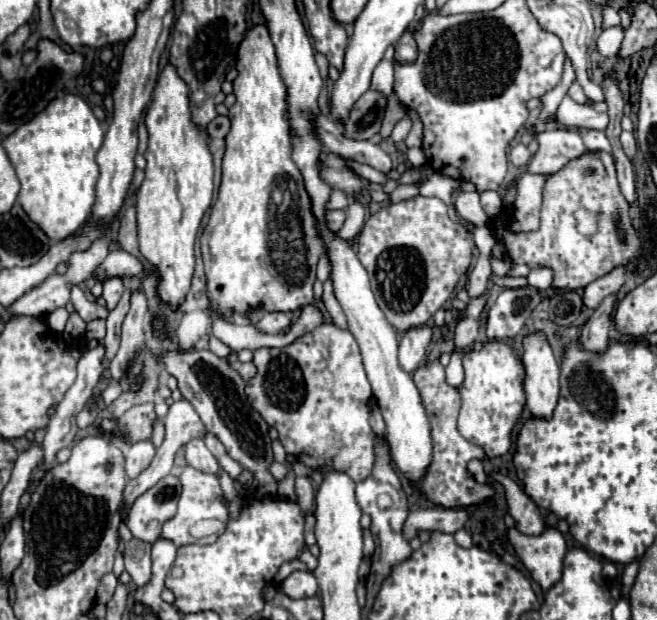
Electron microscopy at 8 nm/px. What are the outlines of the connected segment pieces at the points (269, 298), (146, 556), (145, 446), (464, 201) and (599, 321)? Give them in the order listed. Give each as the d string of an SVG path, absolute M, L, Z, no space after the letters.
M254 25L252 29L244 31L244 39L238 45L238 53L236 53L236 69L238 69L238 77L232 81L234 85L234 95L236 95L236 103L230 109L230 121L232 121L232 129L226 135L226 151L222 157L222 183L220 183L220 191L218 191L218 199L212 205L208 223L200 235L200 249L202 249L202 259L204 259L204 267L206 267L206 275L208 275L208 291L210 291L210 307L220 313L220 315L230 315L232 311L238 311L240 315L248 315L252 307L256 305L264 305L266 311L296 311L300 307L306 305L306 301L314 301L314 279L316 279L316 265L318 259L324 251L324 243L318 237L318 227L316 227L316 217L312 215L310 209L310 197L304 189L304 181L302 175L298 171L298 167L292 161L292 141L290 141L290 133L288 133L288 121L284 119L286 113L286 87L284 81L280 79L280 71L276 67L276 53L268 35L268 29L264 25Z
M130 539L124 547L124 563L126 563L126 571L130 573L132 581L138 585L138 587L144 587L148 585L150 581L150 567L152 567L152 561L150 561L150 543L144 543L140 539Z
M138 441L130 445L130 451L126 453L126 477L128 479L138 477L154 459L154 453L156 451L154 451L152 441Z
M472 191L472 193L458 193L456 199L454 199L454 207L456 207L456 213L462 219L474 223L474 227L488 225L488 217L482 211L480 195L476 191Z
M616 293L604 297L604 301L594 309L594 315L586 321L580 335L580 343L584 343L588 351L604 351L604 347L608 347L608 331L612 325L612 313L616 303Z

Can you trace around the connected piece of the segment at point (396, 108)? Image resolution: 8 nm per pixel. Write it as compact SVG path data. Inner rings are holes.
M394 97L394 103L392 103L392 107L388 107L386 111L384 111L384 119L382 119L382 129L380 129L380 135L382 135L382 139L388 139L390 137L390 133L392 133L392 129L394 129L394 125L402 119L406 115L406 109L398 103L398 99Z

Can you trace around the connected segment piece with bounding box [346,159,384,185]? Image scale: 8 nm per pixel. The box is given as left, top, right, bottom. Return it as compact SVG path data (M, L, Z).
M346 159L346 165L348 165L356 175L360 175L360 177L372 181L372 183L380 183L380 185L384 183L384 175L382 175L380 171L376 171L376 169L372 169L372 167L364 165L364 163L356 163L354 159Z

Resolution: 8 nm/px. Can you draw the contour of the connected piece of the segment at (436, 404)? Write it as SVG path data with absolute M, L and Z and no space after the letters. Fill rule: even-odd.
M432 361L428 367L418 367L414 371L414 383L418 387L418 393L422 397L428 421L430 421L430 435L432 435L432 461L426 467L426 475L420 483L412 483L428 501L434 505L442 505L446 509L454 507L470 507L470 505L482 505L488 499L492 499L492 487L480 485L468 471L470 459L484 459L484 451L480 447L470 445L456 429L456 419L460 411L460 393L456 387L446 383L444 367L440 361Z

